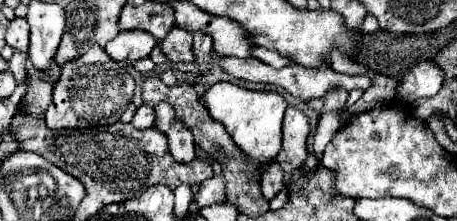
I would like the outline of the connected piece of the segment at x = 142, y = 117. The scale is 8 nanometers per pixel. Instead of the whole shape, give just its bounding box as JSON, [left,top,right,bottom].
[132,105,154,129]

